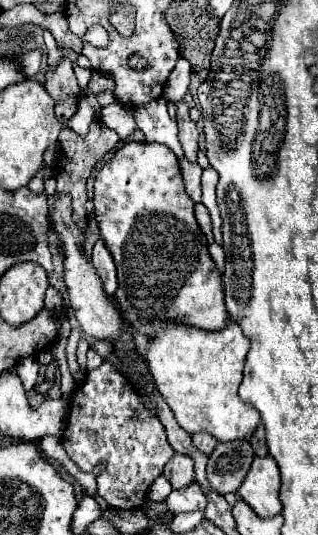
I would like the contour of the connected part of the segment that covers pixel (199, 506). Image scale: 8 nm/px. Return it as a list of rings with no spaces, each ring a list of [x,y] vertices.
[[[197,480],[191,482],[187,488],[173,490],[163,502],[175,514],[179,514],[179,512],[193,512],[193,510],[205,510],[205,506],[207,506],[205,494],[199,488],[199,482]]]

